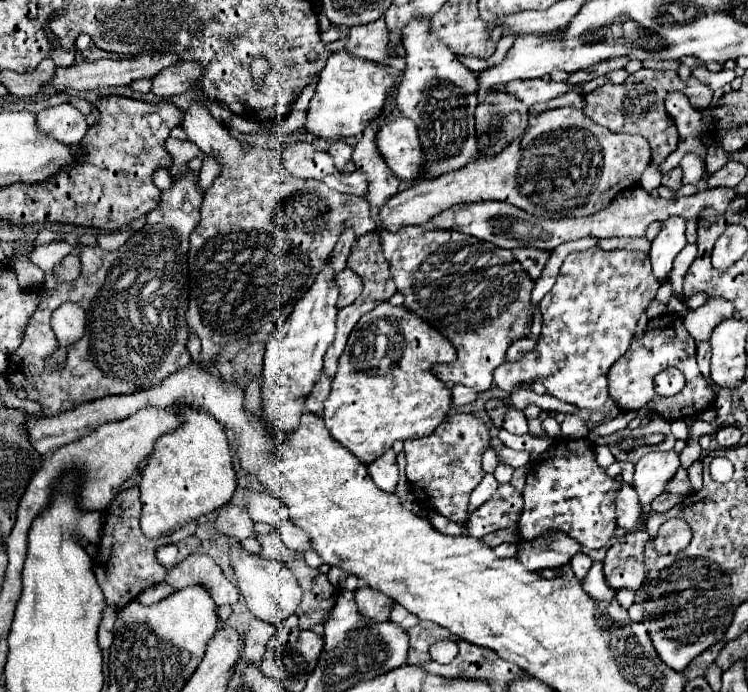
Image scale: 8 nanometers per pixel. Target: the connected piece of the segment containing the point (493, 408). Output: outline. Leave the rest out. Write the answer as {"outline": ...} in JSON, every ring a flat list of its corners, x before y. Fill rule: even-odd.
{"outline":[[490,399,488,403,486,403,486,411,488,411,488,415,490,415,490,419,492,419,492,423,494,423,494,427,502,427,502,419,504,419,504,413,508,411,508,407,504,405,504,401,502,399]]}

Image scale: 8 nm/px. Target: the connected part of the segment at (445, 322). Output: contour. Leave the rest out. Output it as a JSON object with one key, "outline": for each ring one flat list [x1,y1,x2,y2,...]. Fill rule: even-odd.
{"outline":[[416,225,398,233,380,231,380,237,396,287,406,297,404,305,450,339,458,351,454,363,434,365,434,375,448,387,466,385,476,391,488,391,492,373,504,363,510,343,530,333,530,293,534,287,530,275,510,249,458,231],[494,259,500,259,500,265]]}

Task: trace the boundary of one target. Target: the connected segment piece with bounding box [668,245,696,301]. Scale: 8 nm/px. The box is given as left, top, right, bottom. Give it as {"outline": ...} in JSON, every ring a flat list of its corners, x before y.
{"outline":[[686,245,686,247,678,253,678,257,676,257,676,261,674,261,674,267,672,267,672,273,670,273,670,277,668,277,668,281,672,281,672,295,678,297,680,301,684,299,684,295,682,295,684,275,688,273,690,265,694,263,694,259,696,259,696,245]]}

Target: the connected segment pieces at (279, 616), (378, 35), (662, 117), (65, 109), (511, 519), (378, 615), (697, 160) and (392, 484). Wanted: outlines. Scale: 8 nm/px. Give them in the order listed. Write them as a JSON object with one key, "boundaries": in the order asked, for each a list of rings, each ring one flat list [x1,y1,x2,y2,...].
{"boundaries":[[[240,545,230,547,230,557,232,557,236,577,238,577,238,589,244,595,248,609,256,619,268,621,268,623,280,627,290,615,294,615,296,607,302,601,302,589,300,589,294,573,286,565,282,565,278,561,268,561,268,559,256,557,256,555,244,551]],[[380,17,374,21,374,25,364,25,358,29,350,29,350,37,346,43,346,51,354,57,370,59,380,65,388,65,393,70,403,71,406,61,404,57,390,57,388,55,388,43,390,43,390,31]],[[640,69,638,73,630,75,630,79,622,85,606,83,606,85,598,87,596,91,588,93,584,97,584,101,586,101,584,113,588,117,592,117,592,121,596,121,598,125,608,127,610,131,640,133,642,137,646,137,652,147,652,165,660,165,662,161,666,161,666,157,672,151,676,151,678,141,680,141,676,125,664,109,664,97,672,91,684,93,694,107,708,107,712,103,712,95,714,95,714,91,708,85,700,83,696,77,682,81,676,71]],[[62,103,38,113,38,127,50,137,70,145,80,143,88,131,86,117,70,103]],[[506,483,500,485,496,493,468,517,466,531,470,537,480,539,498,529,516,527,520,513,522,513,522,495,510,483]],[[360,587,356,591,356,603,364,617,374,619,374,621,386,621,386,619,390,619,394,599,384,593,378,593,370,587]],[[688,153,684,155,684,159,680,161,680,167,684,169,682,184,698,183,706,171,706,155,696,155,696,153]],[[394,449,386,451,382,457,378,457,378,461,370,463,368,471,370,471,370,477,374,479,374,483,382,491,388,491,388,493,396,491,400,475,398,475,398,463,396,463,396,451]]]}

